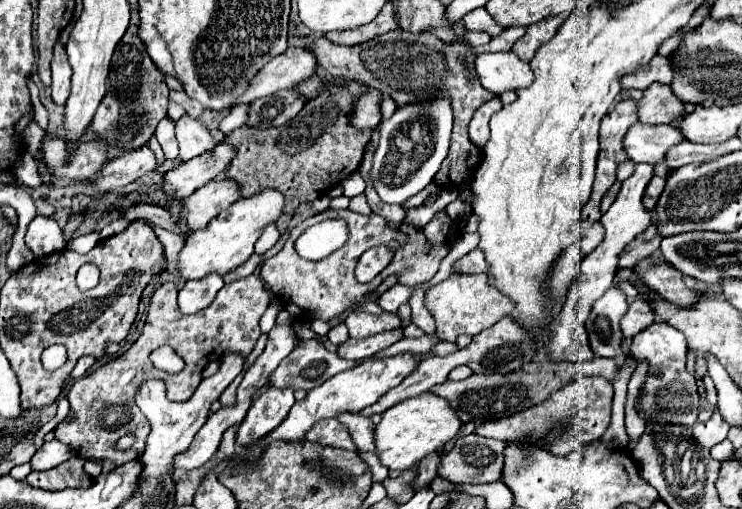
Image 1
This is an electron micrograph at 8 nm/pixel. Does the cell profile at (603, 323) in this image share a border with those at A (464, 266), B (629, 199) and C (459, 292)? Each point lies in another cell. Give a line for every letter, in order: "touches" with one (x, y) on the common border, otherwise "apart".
A: apart
B: touches (587, 318)
C: apart

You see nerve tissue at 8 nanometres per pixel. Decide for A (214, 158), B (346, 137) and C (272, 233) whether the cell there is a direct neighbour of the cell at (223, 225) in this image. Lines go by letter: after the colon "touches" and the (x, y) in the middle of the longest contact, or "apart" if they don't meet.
A: apart
B: touches (274, 189)
C: touches (260, 234)

